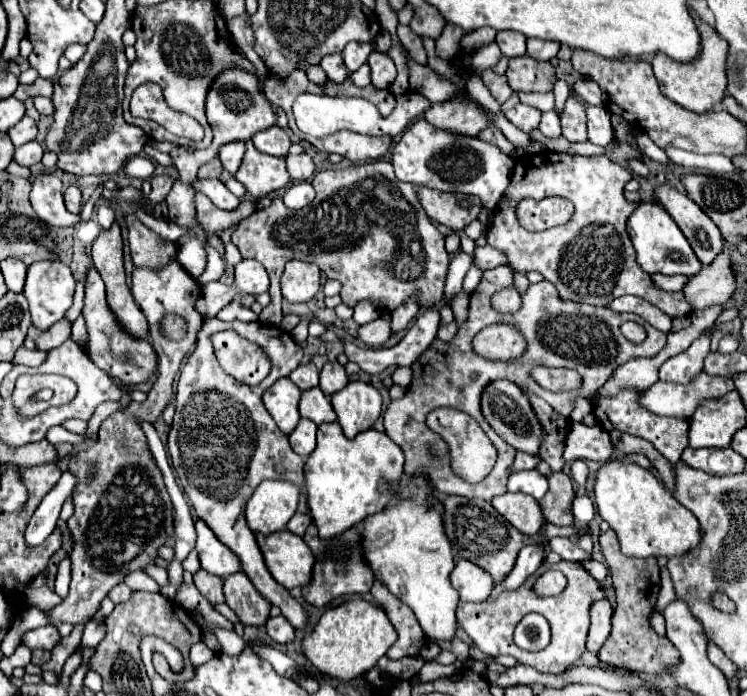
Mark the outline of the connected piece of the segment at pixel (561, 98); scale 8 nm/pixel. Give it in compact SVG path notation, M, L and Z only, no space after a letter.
M558 78L552 92L554 92L554 96L556 96L556 112L560 114L560 110L564 108L564 102L566 102L566 98L568 98L568 84Z

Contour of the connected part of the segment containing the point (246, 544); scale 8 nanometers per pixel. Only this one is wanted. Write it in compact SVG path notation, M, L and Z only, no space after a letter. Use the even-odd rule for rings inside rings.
M206 318L202 330L198 332L196 350L190 354L184 364L178 380L176 394L176 414L168 434L168 452L172 456L172 466L180 478L180 484L192 502L196 516L202 518L208 528L218 536L222 544L226 544L242 562L242 570L252 580L256 590L270 600L274 606L282 610L282 616L294 626L304 628L308 624L306 608L296 602L288 590L278 584L260 554L254 532L246 524L244 506L252 496L254 488L264 480L292 480L296 484L304 482L302 464L304 458L294 454L288 436L282 434L262 404L262 394L268 386L272 386L278 378L288 376L296 366L300 366L302 348L294 342L294 338L278 326L260 324L260 322L222 322L218 318ZM220 330L234 330L238 336L262 346L266 356L270 358L272 372L258 384L246 386L236 382L232 376L224 374L216 362L212 352L210 334ZM222 440L238 440L222 444Z

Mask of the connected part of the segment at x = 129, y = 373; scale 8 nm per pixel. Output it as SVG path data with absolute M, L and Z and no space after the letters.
M94 266L86 270L84 276L84 308L82 316L86 320L86 330L88 330L88 356L94 360L98 368L104 372L120 378L126 386L136 386L146 380L150 380L156 372L156 352L148 344L148 340L134 340L126 332L122 332L118 320L114 318L112 310L106 304L106 294L104 294L104 282L100 274L96 272Z

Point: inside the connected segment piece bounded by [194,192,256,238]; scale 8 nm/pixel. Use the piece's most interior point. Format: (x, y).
(211, 219)

